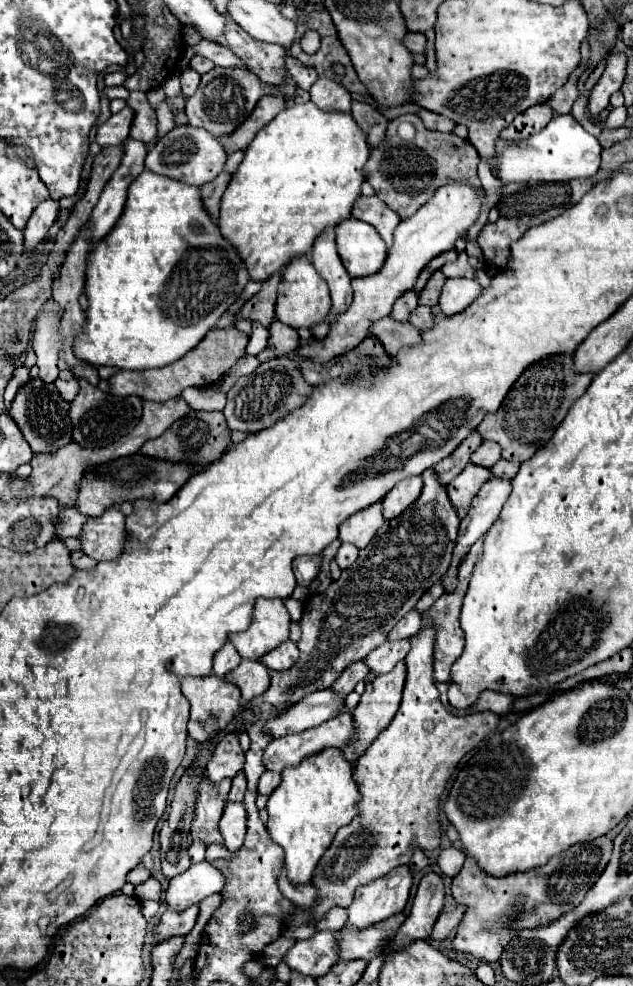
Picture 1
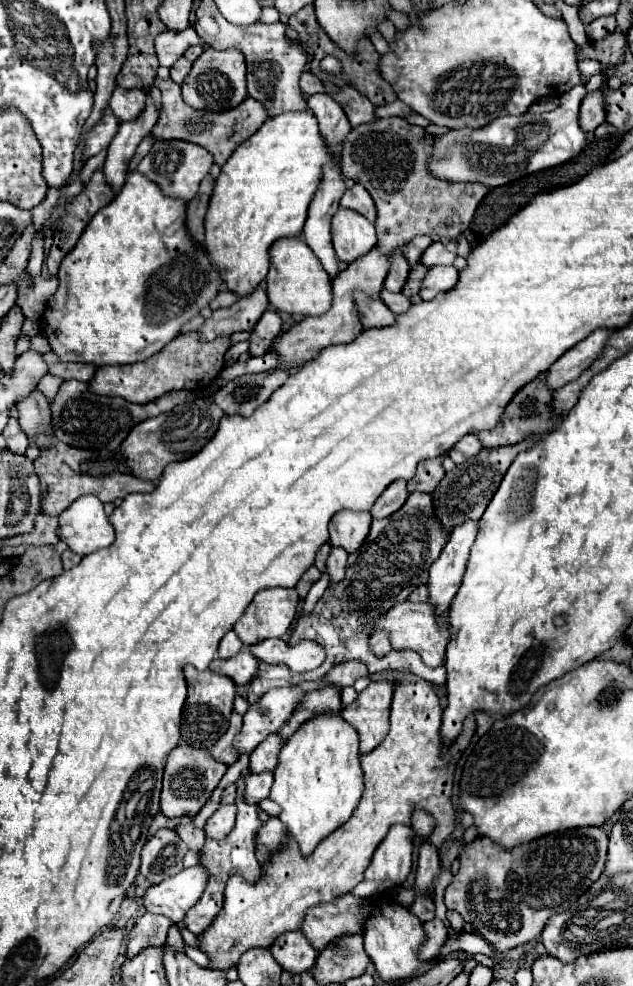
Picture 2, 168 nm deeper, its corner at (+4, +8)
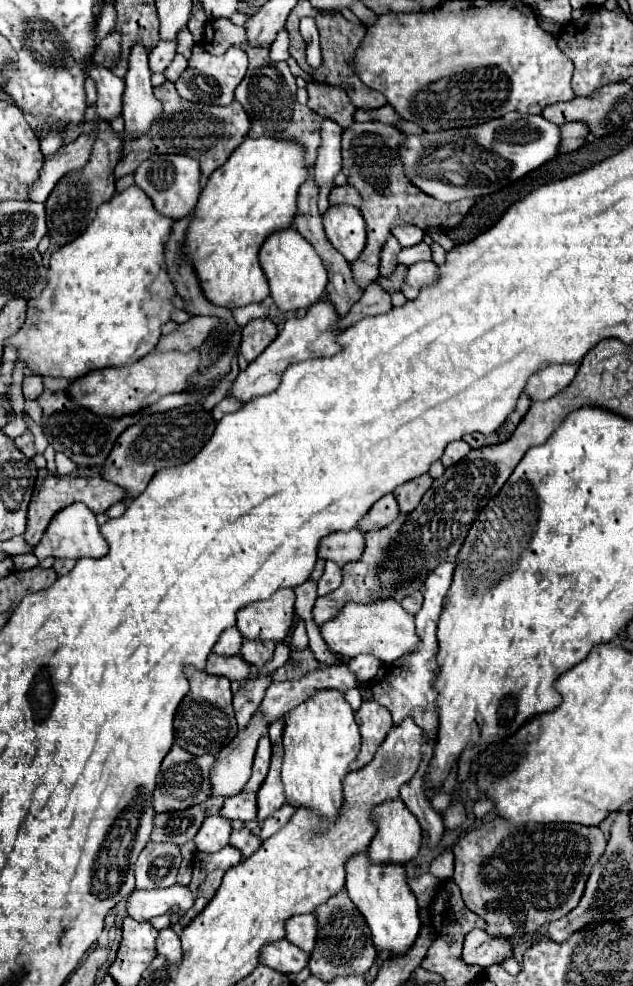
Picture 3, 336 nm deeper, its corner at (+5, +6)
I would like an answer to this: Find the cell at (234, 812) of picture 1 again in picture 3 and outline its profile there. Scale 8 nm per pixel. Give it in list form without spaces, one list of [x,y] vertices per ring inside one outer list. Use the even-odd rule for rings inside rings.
[[[209,815],[195,837],[195,845],[199,851],[215,853],[229,843],[229,835],[231,835],[231,821],[225,821],[225,817],[221,815]]]

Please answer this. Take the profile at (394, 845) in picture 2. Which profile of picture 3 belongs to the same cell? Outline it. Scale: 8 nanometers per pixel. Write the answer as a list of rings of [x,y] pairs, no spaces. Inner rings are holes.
[[[401,799],[385,801],[383,805],[379,805],[379,809],[373,811],[373,817],[377,819],[377,833],[369,845],[369,859],[375,865],[387,865],[387,863],[405,865],[419,853],[421,827],[419,827],[415,815],[405,807],[405,803]]]

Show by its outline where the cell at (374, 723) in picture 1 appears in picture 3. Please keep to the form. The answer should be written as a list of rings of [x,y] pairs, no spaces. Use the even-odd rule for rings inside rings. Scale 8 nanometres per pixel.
[[[363,701],[361,709],[355,711],[355,721],[359,723],[363,745],[353,765],[349,765],[351,771],[365,767],[373,759],[377,747],[383,743],[387,731],[393,727],[389,709],[385,709],[377,701]]]

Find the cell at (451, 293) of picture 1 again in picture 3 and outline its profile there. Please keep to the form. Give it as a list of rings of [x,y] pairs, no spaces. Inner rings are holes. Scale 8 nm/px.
[[[421,261],[409,267],[407,277],[405,277],[405,285],[403,285],[403,295],[407,299],[415,299],[421,291],[421,287],[425,285],[433,285],[439,277],[439,267],[433,261]]]

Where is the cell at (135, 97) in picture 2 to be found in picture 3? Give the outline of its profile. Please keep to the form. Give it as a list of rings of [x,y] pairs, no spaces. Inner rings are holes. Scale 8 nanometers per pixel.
[[[93,65],[89,69],[89,77],[97,83],[97,115],[103,121],[113,121],[121,115],[123,105],[123,91],[125,83],[117,75],[111,73],[111,69]]]

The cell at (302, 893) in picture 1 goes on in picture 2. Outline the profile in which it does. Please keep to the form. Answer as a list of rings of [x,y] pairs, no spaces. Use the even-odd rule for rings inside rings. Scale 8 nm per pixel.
[[[270,817],[264,827],[256,833],[256,859],[262,863],[270,857],[274,849],[278,849],[284,841],[286,827],[278,817]]]

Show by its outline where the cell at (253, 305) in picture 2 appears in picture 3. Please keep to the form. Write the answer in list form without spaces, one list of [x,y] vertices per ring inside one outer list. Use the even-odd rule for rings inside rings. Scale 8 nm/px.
[[[203,315],[193,317],[191,321],[179,325],[177,331],[173,331],[171,335],[163,335],[161,341],[157,343],[157,349],[163,349],[163,351],[197,349],[205,343],[205,337],[213,333],[215,325],[219,325],[219,317],[203,317]]]

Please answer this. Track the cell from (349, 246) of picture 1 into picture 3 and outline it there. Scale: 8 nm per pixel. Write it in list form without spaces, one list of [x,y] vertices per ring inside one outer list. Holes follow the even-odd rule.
[[[351,205],[329,207],[323,215],[323,225],[331,245],[351,263],[367,245],[367,227],[361,211]]]

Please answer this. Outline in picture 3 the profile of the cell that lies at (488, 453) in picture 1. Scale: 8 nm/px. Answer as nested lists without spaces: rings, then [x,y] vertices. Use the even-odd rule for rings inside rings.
[[[459,439],[459,441],[453,441],[453,443],[445,449],[441,461],[443,461],[445,467],[451,467],[451,465],[455,465],[457,461],[461,461],[463,457],[467,457],[469,451],[471,451],[469,443],[465,443],[465,441],[461,441],[461,439]]]

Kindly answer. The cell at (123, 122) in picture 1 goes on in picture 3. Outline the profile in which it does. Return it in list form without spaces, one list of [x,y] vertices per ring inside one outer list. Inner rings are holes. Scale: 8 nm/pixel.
[[[81,133],[75,141],[65,145],[61,149],[61,153],[45,159],[39,181],[29,189],[29,199],[43,203],[63,175],[85,167],[85,163],[89,161],[89,155],[93,151],[93,143],[95,143],[95,135]]]

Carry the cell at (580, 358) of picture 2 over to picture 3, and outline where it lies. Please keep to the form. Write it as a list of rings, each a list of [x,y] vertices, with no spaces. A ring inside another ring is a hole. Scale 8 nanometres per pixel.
[[[553,363],[529,379],[525,393],[533,397],[533,401],[545,401],[563,391],[577,375],[577,369],[579,363]]]

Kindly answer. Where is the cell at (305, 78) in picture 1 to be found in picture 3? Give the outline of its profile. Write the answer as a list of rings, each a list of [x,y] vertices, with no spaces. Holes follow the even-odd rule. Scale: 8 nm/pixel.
[[[307,83],[309,101],[307,107],[319,113],[321,117],[329,117],[337,121],[343,129],[353,125],[355,105],[349,101],[349,95],[341,87],[321,85],[321,83]]]

